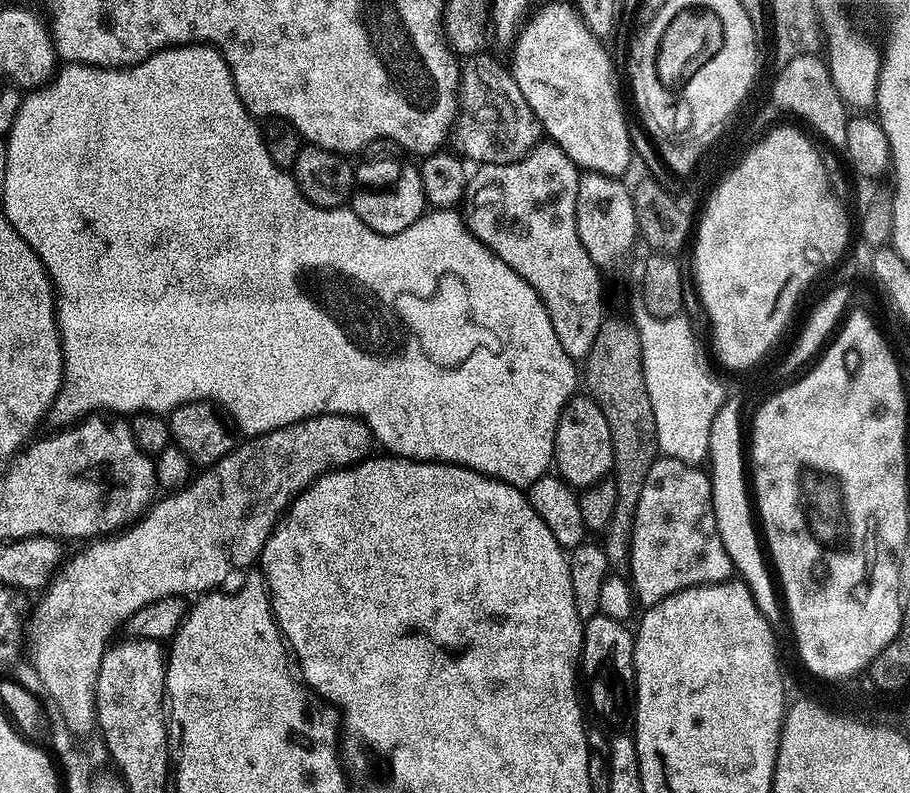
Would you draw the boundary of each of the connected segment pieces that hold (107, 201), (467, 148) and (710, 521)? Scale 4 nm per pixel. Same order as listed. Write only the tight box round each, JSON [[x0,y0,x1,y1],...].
[[2,44,578,490],[454,52,543,165],[630,458,733,609]]

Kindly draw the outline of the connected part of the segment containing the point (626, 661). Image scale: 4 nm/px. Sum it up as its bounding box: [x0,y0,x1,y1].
[582,615,636,730]

